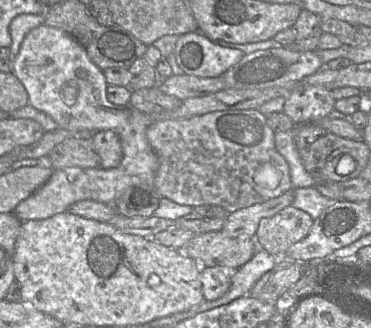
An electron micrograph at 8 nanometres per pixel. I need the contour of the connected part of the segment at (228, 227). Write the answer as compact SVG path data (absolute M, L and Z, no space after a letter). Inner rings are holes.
M294 188L265 202L231 212L225 219L225 225L220 232L230 238L240 235L255 237L261 219L271 217L292 205L293 200Z

